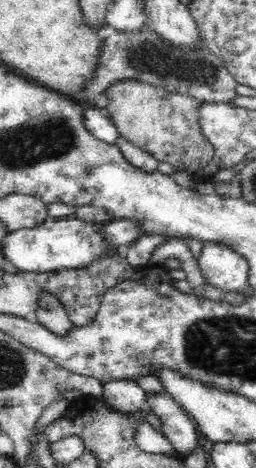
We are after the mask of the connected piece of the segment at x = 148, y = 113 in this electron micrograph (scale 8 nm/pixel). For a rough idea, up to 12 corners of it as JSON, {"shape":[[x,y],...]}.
{"shape":[[120,80],[104,111],[120,138],[196,174],[216,147],[196,98]]}

